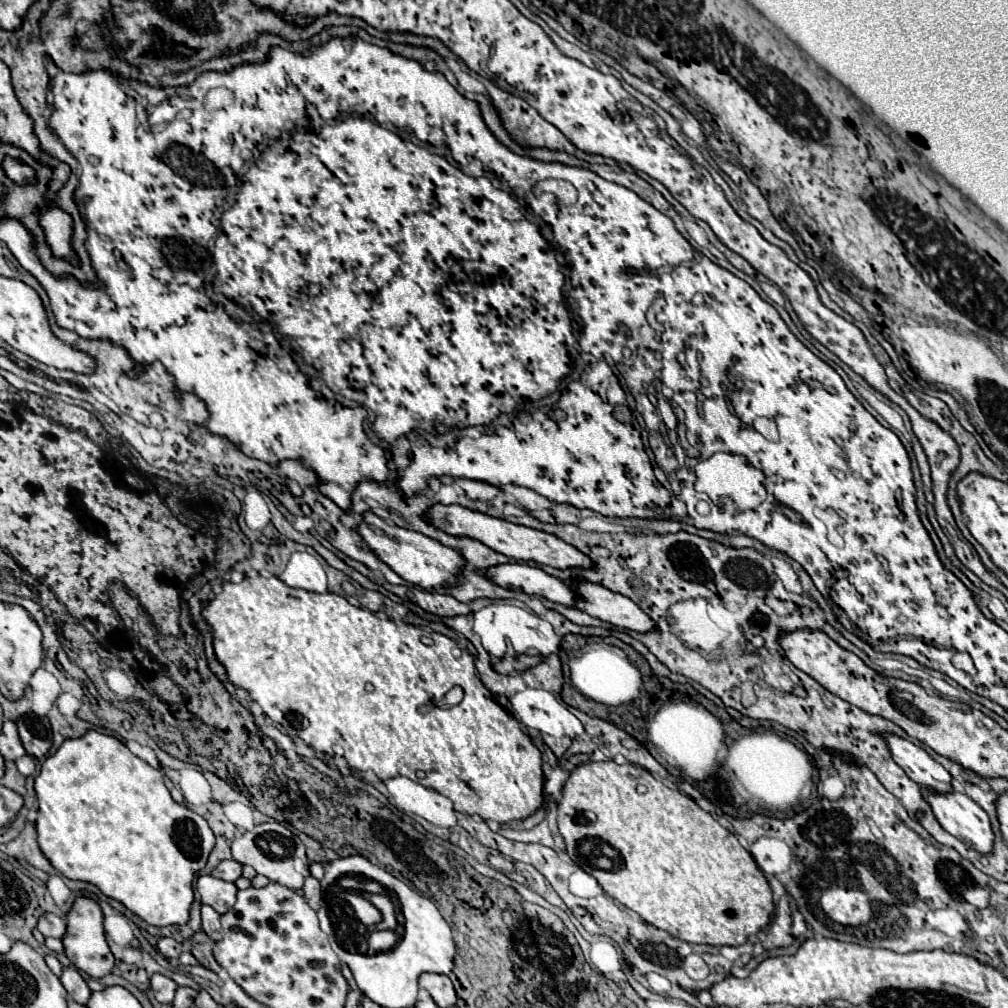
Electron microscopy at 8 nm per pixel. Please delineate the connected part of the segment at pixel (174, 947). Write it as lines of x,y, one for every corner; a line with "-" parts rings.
162,937
162,939
158,939
158,951
160,951
166,959
176,959
176,957
180,957
180,953
182,953
182,945
180,945
178,941
174,941
174,939

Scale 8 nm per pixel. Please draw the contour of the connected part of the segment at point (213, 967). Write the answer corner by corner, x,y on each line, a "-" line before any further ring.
204,931
194,933
194,937
192,937
192,955
196,957
196,961
202,967
218,973
220,971
220,965
216,963
214,955
212,955
212,947
214,947
214,941

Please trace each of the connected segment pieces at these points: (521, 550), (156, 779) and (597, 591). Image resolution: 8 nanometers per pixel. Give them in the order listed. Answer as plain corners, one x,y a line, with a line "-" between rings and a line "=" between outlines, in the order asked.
436,503
428,511
428,519
438,529
444,529
446,533
468,535
468,537
472,537
476,541
482,541
484,545
492,547
494,551
504,553
506,557
514,557
518,561
536,561
536,563
550,565
550,567
556,567
556,569
572,569
572,567
594,569
594,561
588,555
584,555
576,547
564,543
556,535
538,531
538,529
530,529
530,527
524,527
524,525
514,525
514,523
504,521
504,519
488,517
484,513
470,511
470,509
464,509
460,505
442,505
442,503
=
88,731
86,735
78,737
78,739
66,739
58,751
54,755
50,755
40,769
40,775
34,779
34,789
36,789
36,797
38,797
38,819
36,819
36,831
38,831
38,845
40,851
44,853
44,857
50,861
50,865
60,871
62,875
66,875
68,879
74,881
86,881
96,885
106,897
120,901
122,905
126,905
126,909
130,909
134,915
138,915
140,919
144,919
148,925
154,927
166,927
166,925
186,925
188,923
188,913
190,913
190,905
194,901
194,891
192,891
192,881
194,875
206,867
208,855
212,853
216,839
212,829
208,827
208,823
204,821
204,817
196,815
192,809
188,809
186,805
176,803
170,797
170,791
164,785
164,775
160,769
150,767
146,761
138,759
136,755
132,755
128,751
128,747
118,741
116,737
110,735
102,735
98,731
=
568,583
578,587
580,593
580,605
576,605
580,611
598,617
610,625
630,629
636,633
650,633
656,629
656,621
650,619
634,601
620,593
612,593
610,589
604,589
596,583

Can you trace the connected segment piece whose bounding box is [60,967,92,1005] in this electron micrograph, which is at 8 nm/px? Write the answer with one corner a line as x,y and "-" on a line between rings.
66,967
64,973
62,973
62,977
60,977
60,981
62,981
66,993
70,995
70,999
74,999
74,1001
80,1003
80,1005
86,1005
86,1003
88,1003
92,991
88,989
88,985
86,985
86,981
82,979
82,975
78,973
78,969

